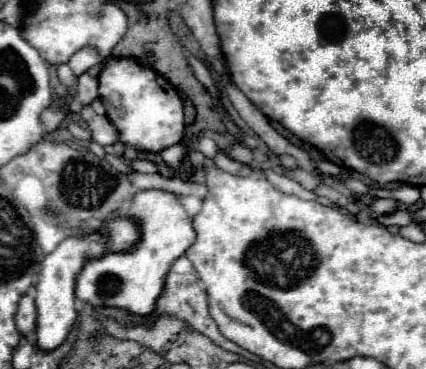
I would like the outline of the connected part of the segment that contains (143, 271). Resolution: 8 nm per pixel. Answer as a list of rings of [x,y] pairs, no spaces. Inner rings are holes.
[[[139,191],[123,211],[127,219],[139,225],[141,239],[131,251],[105,253],[99,259],[85,261],[77,275],[75,295],[117,295],[123,309],[129,309],[135,315],[149,315],[161,295],[169,265],[191,247],[195,231],[191,217],[179,199],[167,191]]]

